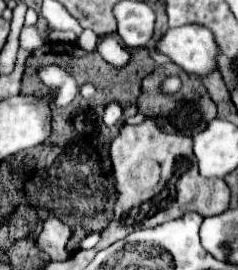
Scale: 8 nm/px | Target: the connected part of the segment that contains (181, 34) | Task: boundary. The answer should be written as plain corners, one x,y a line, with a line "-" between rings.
201,24
169,28
157,40
155,48
181,66
187,74
195,74
197,78
219,70
219,46
211,30

